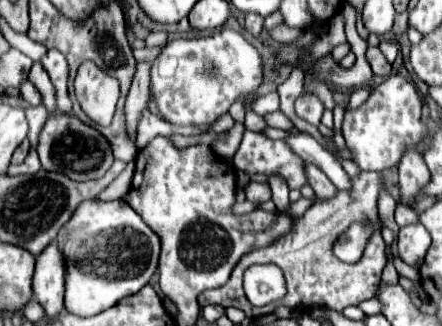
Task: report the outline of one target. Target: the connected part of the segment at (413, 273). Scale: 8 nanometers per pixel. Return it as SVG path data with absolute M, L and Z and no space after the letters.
M392 255L392 261L394 261L394 267L396 267L396 271L398 271L400 275L412 281L420 280L419 271L417 269L406 265L406 263L402 263L402 261L400 261L396 255Z

